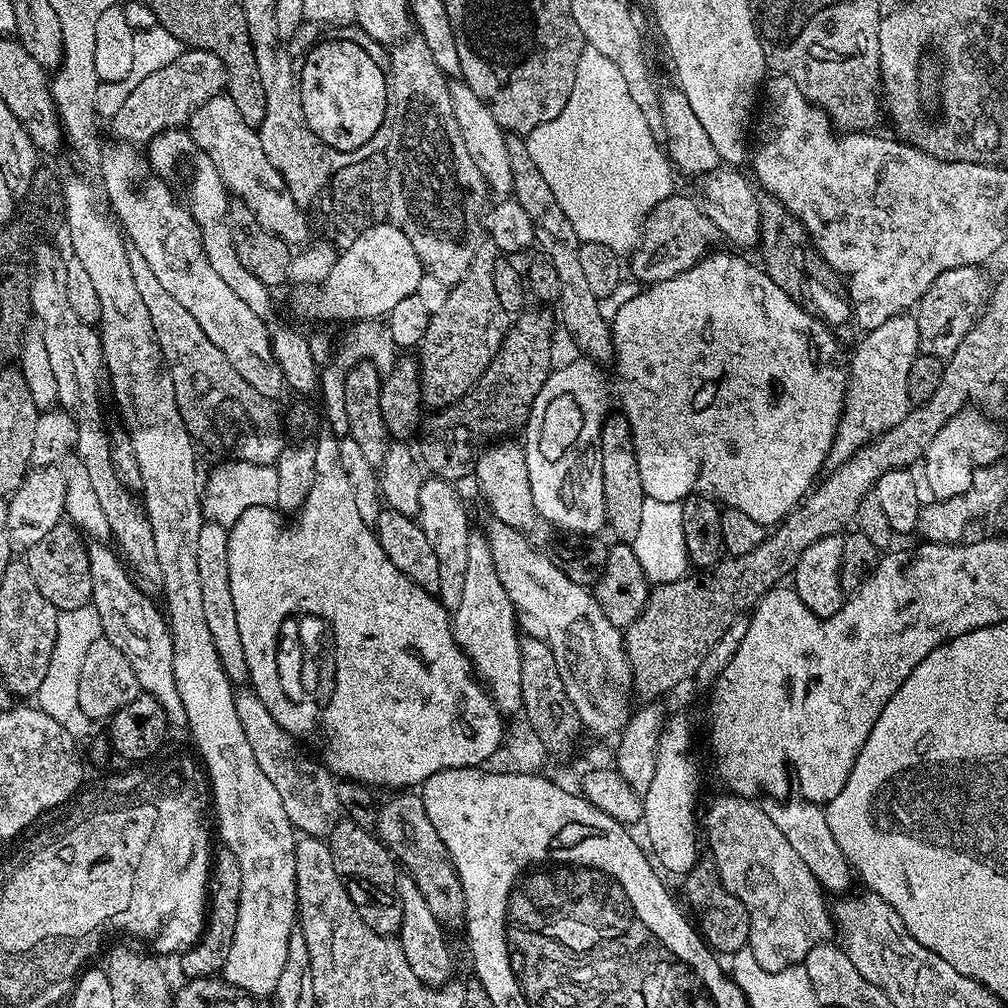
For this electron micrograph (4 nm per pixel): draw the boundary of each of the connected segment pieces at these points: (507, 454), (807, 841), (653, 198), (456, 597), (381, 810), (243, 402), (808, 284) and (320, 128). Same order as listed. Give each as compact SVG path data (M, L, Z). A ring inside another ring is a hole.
M512 438L487 445L476 457L474 480L480 483L480 492L492 510L491 515L506 522L506 526L529 530L538 524L534 494L530 494L530 474L526 474L526 454L519 443Z
M803 798L792 799L765 799L766 802L763 801L762 804L764 813L768 815L770 822L774 822L774 826L778 826L778 830L782 830L786 842L790 842L790 846L798 853L798 858L802 858L802 862L810 866L810 874L814 874L821 888L830 894L847 893L851 889L848 887L852 880L854 881L854 869L842 854L838 842L834 842L834 834L830 834L830 822L826 822L824 808Z
M585 47L581 54L574 88L565 109L558 118L542 122L529 133L526 143L530 158L534 158L534 166L542 170L542 178L546 178L550 190L554 190L554 198L558 198L558 206L562 206L566 218L570 218L574 234L578 234L580 241L585 244L606 246L618 254L631 253L640 243L644 219L654 210L654 206L658 206L658 202L673 195L674 168L661 141L650 130L650 126L646 126L646 118L638 102L634 102L622 70L597 48Z
M439 478L425 479L422 491L418 494L420 514L418 523L422 534L438 557L438 599L445 608L454 610L462 602L462 590L466 583L466 557L468 552L468 514L449 481Z
M400 790L388 800L388 804L379 805L376 814L375 835L381 844L392 853L397 865L422 890L426 898L426 906L445 926L460 924L464 919L464 895L462 882L456 873L454 862L442 842L438 838L438 830L434 830L434 822L430 822L430 814L426 814L423 795L412 790Z
M129 247L130 274L134 277L134 287L142 297L146 310L150 310L150 322L154 322L154 334L164 355L164 365L174 382L174 398L182 414L182 422L188 427L193 441L201 445L209 444L220 448L225 444L233 448L239 459L250 463L275 465L280 453L286 447L286 436L282 431L281 413L276 413L276 404L270 398L258 394L210 338L202 331L202 326L194 322L194 316L182 302L169 294L162 282L150 270L150 262ZM281 432L281 433L280 433ZM201 440L201 441L200 441Z
M761 195L759 202L758 253L760 252L759 259L762 261L764 273L811 316L819 316L829 326L844 324L847 320L849 323L852 306L846 299L845 289L836 285L838 277L835 270L818 254L802 222L798 222L798 218L794 218L794 214L790 214L790 210L786 210L786 206L782 206L782 202L778 202L773 196Z
M339 38L322 41L317 48L309 50L304 65L299 65L298 81L306 124L337 149L367 145L371 136L385 127L388 115L386 72L370 59L362 46Z

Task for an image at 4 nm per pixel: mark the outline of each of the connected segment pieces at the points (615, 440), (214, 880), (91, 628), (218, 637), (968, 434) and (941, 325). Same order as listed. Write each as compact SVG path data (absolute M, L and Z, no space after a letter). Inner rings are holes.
M622 414L614 416L600 430L602 498L606 506L604 518L607 531L612 531L619 543L631 545L638 538L638 529L642 526L642 502L646 497L642 490L642 473L638 471L632 427Z
M217 847L210 857L204 932L192 947L179 953L181 977L197 980L223 973L230 946L234 946L234 926L238 926L238 902L241 898L242 870L238 866L238 858L234 858L234 850Z
M92 606L60 612L58 638L54 638L54 654L50 654L46 678L42 678L42 686L38 686L34 697L38 707L50 714L50 718L54 718L54 722L58 722L66 734L77 738L83 738L94 728L94 722L86 718L82 705L78 703L78 677L82 671L82 662L86 659L86 650L90 650L90 645L101 639L101 636L98 614Z
M206 522L198 530L198 575L200 584L202 586L202 611L206 617L206 627L210 629L210 638L214 642L214 650L218 650L218 662L222 662L224 673L228 675L228 679L232 681L233 685L244 686L249 683L248 671L246 670L246 653L242 647L242 637L238 634L238 617L236 615L236 607L234 606L234 594L230 594L230 554L228 553L228 529L220 525Z
M969 406L954 418L950 418L950 422L942 426L942 430L938 430L938 434L924 449L922 457L922 480L926 488L928 483L928 488L936 500L963 496L964 491L971 486L977 470L995 465L999 461L996 459L1004 452L1004 438L996 434L995 426L997 427L981 409Z
M954 266L954 270L945 270L938 274L934 282L930 282L930 290L922 294L919 304L914 309L916 325L918 326L919 355L933 356L939 360L948 361L962 346L962 338L976 325L980 319L984 305L990 295L990 280L984 277L983 267Z

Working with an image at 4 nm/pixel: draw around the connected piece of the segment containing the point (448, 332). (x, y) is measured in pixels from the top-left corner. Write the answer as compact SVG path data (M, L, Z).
M495 244L478 246L470 270L448 289L446 306L432 313L430 326L418 349L420 388L423 407L428 410L448 408L461 403L475 388L482 374L492 365L510 327L510 314L502 310L494 291L494 266L498 259Z

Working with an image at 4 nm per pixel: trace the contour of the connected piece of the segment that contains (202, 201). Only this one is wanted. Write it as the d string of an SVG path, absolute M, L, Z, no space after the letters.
M183 127L167 128L165 132L156 135L146 146L146 159L149 169L152 170L168 168L175 156L186 155L192 156L190 211L200 230L202 246L206 250L206 259L209 260L210 267L218 273L222 282L226 282L226 286L230 286L230 290L234 290L234 294L238 294L238 298L242 298L242 302L246 302L246 306L250 306L250 310L254 310L254 314L263 318L270 317L273 293L265 284L258 282L258 278L254 278L254 274L250 274L250 270L246 270L246 266L242 266L242 262L238 262L238 252L234 250L234 238L232 237L232 220L228 216L230 194L224 187L214 162L210 162L207 154L200 150L199 146L193 142L192 135Z

